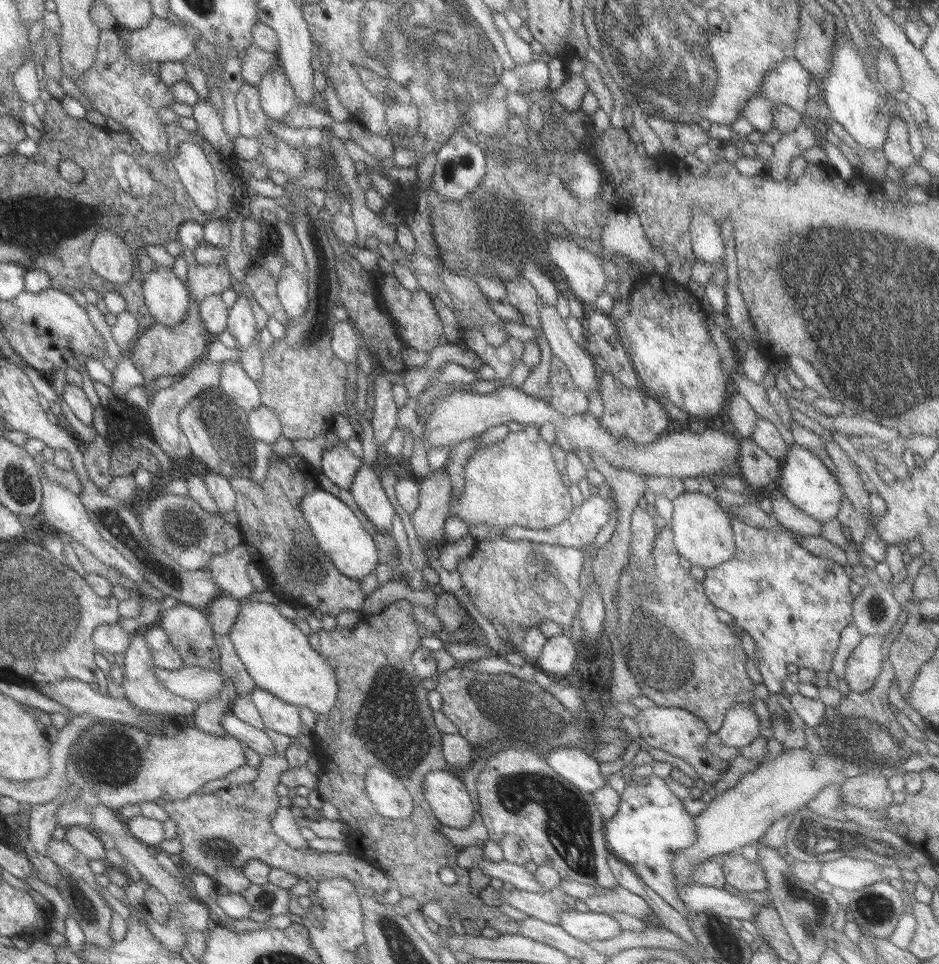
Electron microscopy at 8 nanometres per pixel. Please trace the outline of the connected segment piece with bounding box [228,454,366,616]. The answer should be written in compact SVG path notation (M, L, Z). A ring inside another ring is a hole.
M296 454L268 460L265 479L260 483L253 483L249 476L231 477L228 479L234 492L234 507L237 512L236 527L240 532L240 544L247 547L250 564L262 573L264 581L277 600L287 604L304 606L310 610L317 608L322 615L339 614L345 610L361 611L365 593L359 586L359 581L343 576L331 562L315 547L315 540L307 522L299 510L299 501L305 494L319 488L317 471L309 463Z

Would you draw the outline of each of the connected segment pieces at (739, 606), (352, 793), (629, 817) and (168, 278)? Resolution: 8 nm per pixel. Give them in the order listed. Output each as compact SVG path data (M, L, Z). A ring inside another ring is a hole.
M729 514L729 524L731 524L732 536L734 537L735 550L729 560L726 560L720 566L715 569L705 569L705 576L700 583L703 587L703 592L707 597L707 600L714 606L719 608L723 612L727 612L731 618L733 618L733 624L736 631L747 632L755 644L753 651L753 658L755 658L755 666L757 666L757 672L761 675L763 686L769 693L781 693L781 682L788 676L785 671L787 664L795 664L797 668L806 668L815 672L821 671L828 673L831 666L831 658L837 648L837 642L840 638L840 631L851 623L851 611L852 611L852 598L853 595L849 593L849 578L844 574L842 567L836 562L827 558L815 556L809 554L807 550L803 550L801 542L792 535L790 531L787 531L783 526L775 528L775 530L763 530L763 528L753 528L750 524L745 524L739 517Z
M398 599L393 601L392 603L388 604L385 608L379 611L378 615L371 615L371 614L363 614L359 617L356 622L355 627L351 628L349 631L345 630L342 627L336 626L335 628L327 631L324 629L320 629L317 632L310 632L308 634L308 643L311 645L311 648L331 666L331 670L333 670L333 674L335 674L335 680L337 682L337 698L335 699L335 705L331 708L331 712L327 713L327 715L319 715L319 717L315 717L315 725L311 730L311 737L312 737L312 750L311 754L319 760L319 762L323 766L323 774L317 776L317 794L319 794L319 799L322 802L328 802L329 804L333 805L337 811L339 811L339 819L345 827L347 831L347 838L344 840L339 846L341 849L346 851L353 852L353 855L357 855L361 857L363 860L371 863L375 868L379 869L389 881L395 884L397 891L401 898L403 897L410 897L415 899L415 901L422 901L422 900L436 900L443 911L448 912L450 914L455 914L460 922L462 922L466 927L464 932L470 935L479 935L480 929L482 927L481 923L486 923L491 928L494 928L497 932L500 932L502 935L517 935L519 934L519 924L517 921L514 921L505 914L501 914L498 908L489 907L484 905L481 900L476 897L474 898L468 892L468 885L469 885L469 876L467 870L463 868L459 868L456 865L457 853L458 851L455 850L455 846L451 844L442 836L438 831L438 823L434 820L434 817L431 815L428 806L422 800L420 785L422 782L422 777L431 771L439 771L443 770L444 768L444 759L441 755L441 732L435 728L435 722L433 722L433 714L431 714L431 709L427 702L427 690L421 686L421 679L417 678L417 674L413 672L413 666L411 666L411 662L409 662L411 653L419 647L419 639L421 639L422 634L418 632L417 627L414 625L413 618L413 610L411 608L411 604L407 602L405 599ZM371 766L375 766L383 771L391 773L395 776L396 779L401 780L403 782L403 786L407 788L407 791L412 798L413 808L411 808L411 812L409 812L409 816L406 818L397 818L396 820L390 820L389 818L383 818L383 816L379 816L372 810L372 806L362 798L362 776L364 776L364 772L366 772L367 768ZM439 868L451 868L454 874L456 875L455 884L451 884L451 886L445 886L437 877L437 872Z
M652 775L643 781L628 778L627 786L619 796L615 815L603 820L602 825L606 849L611 855L632 868L643 884L683 915L683 918L687 918L687 910L673 882L668 881L668 869L672 853L689 847L695 841L692 818L685 813L681 800L671 794L664 781Z
M154 266L142 274L142 298L154 323L165 326L177 325L186 318L188 291L170 268Z

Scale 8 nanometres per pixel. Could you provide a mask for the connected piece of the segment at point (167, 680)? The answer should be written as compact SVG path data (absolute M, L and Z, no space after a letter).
M182 666L174 671L153 668L159 683L173 695L196 703L215 698L223 686L219 671L196 666Z

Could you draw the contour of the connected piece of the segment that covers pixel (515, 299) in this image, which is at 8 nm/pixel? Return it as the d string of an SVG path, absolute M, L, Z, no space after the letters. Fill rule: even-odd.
M521 276L509 280L504 284L506 289L505 303L509 303L523 319L522 326L529 326L533 330L540 329L538 318L538 303L540 299L537 297L535 290Z

